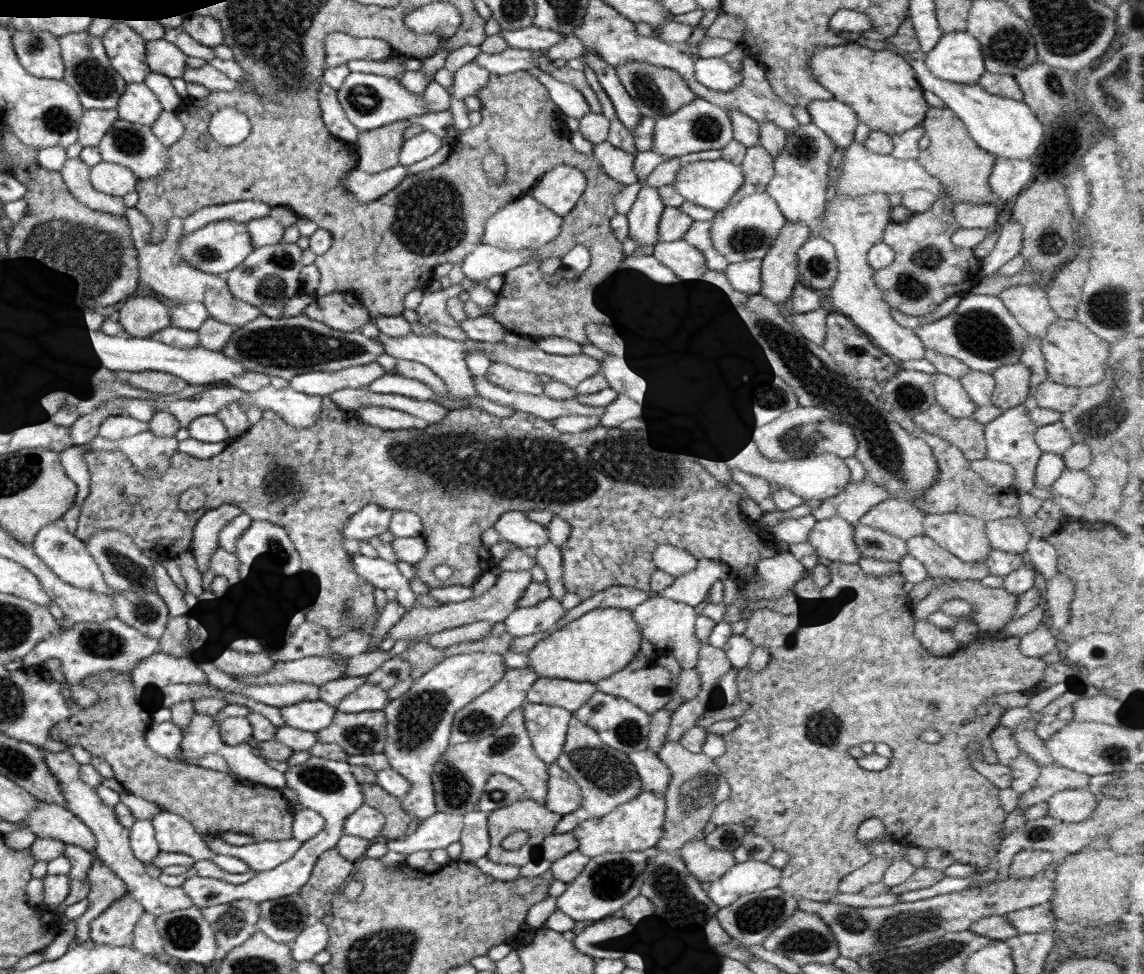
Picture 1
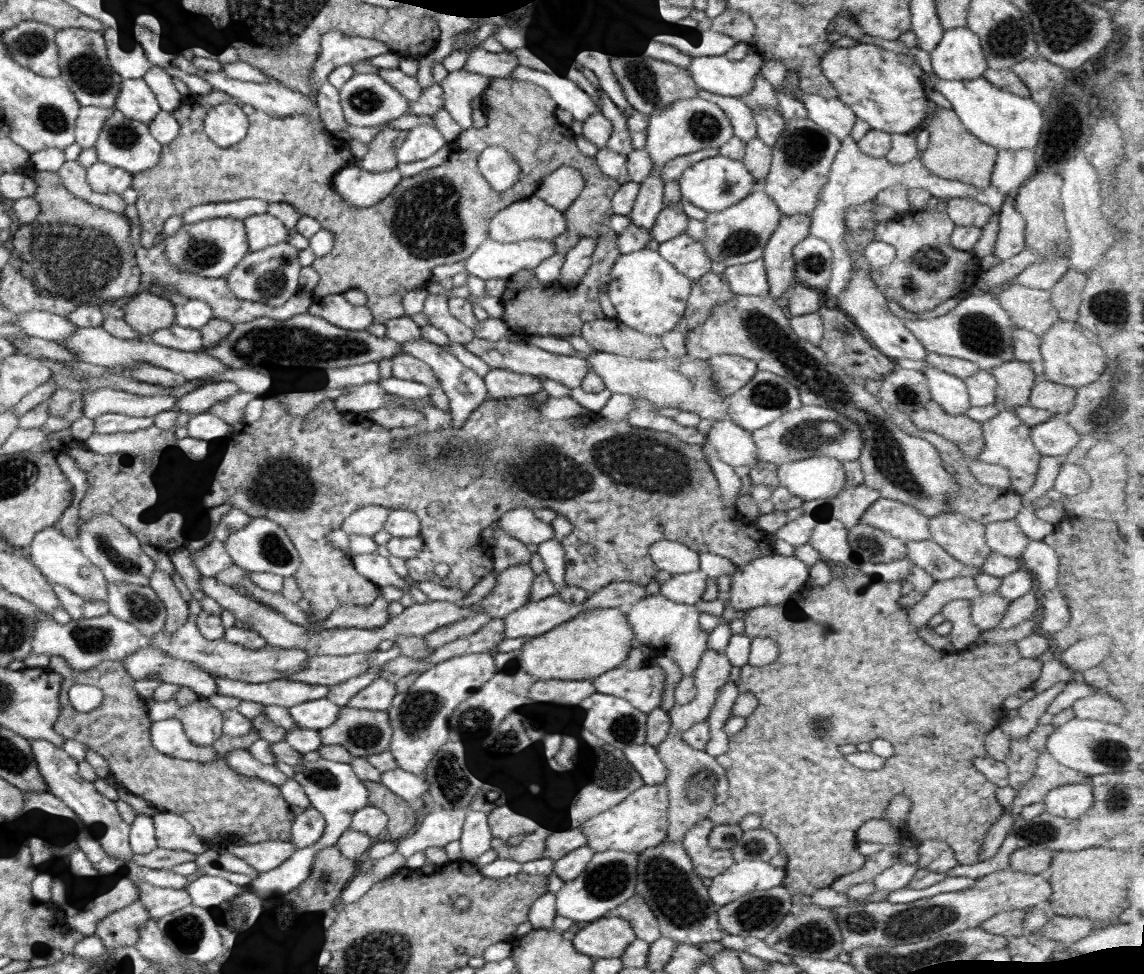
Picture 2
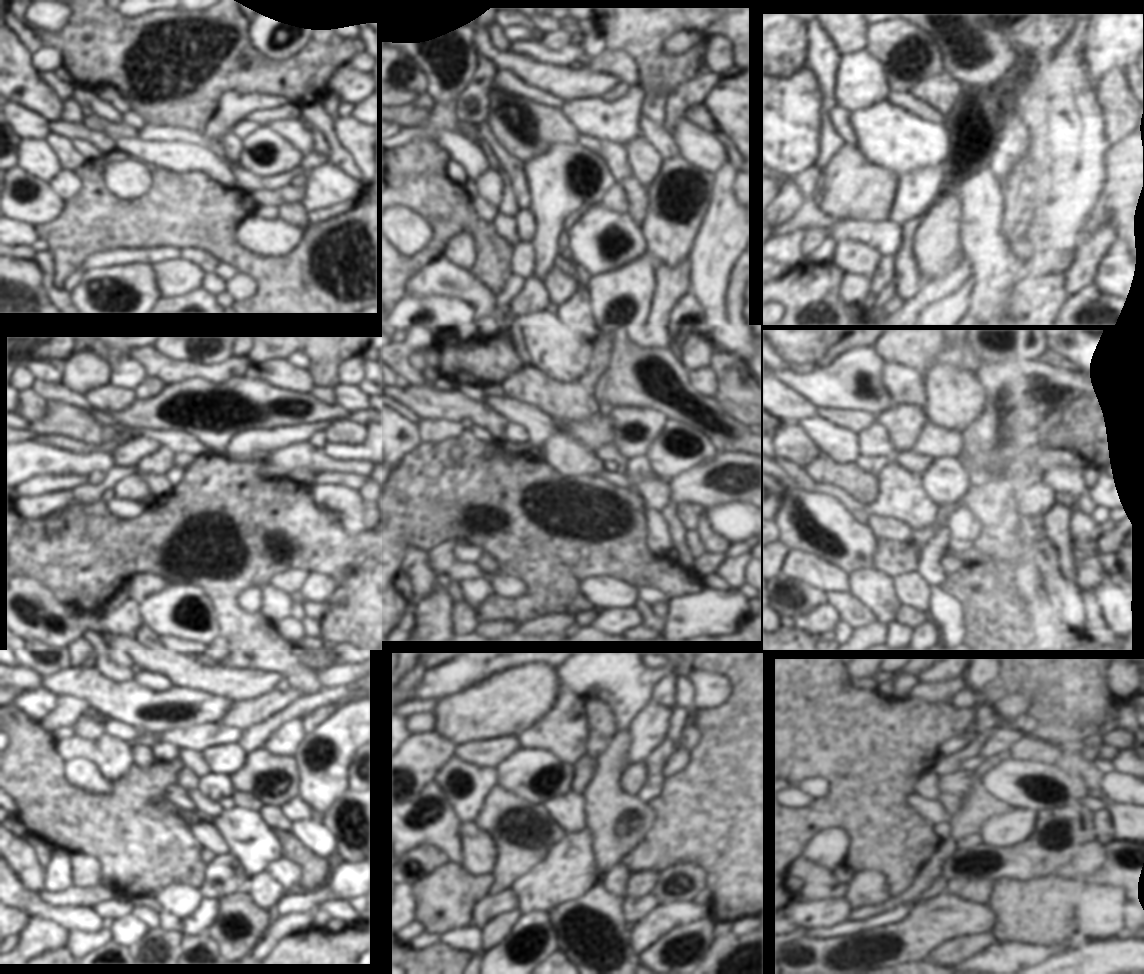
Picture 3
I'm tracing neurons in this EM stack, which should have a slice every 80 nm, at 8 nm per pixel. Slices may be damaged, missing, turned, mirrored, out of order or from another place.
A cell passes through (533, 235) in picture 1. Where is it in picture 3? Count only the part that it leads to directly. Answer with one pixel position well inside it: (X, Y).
(444, 277)

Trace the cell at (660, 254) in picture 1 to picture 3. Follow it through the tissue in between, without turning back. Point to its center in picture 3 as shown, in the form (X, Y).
(577, 316)

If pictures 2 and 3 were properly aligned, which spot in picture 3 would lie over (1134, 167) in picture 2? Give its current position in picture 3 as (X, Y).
(1039, 192)

